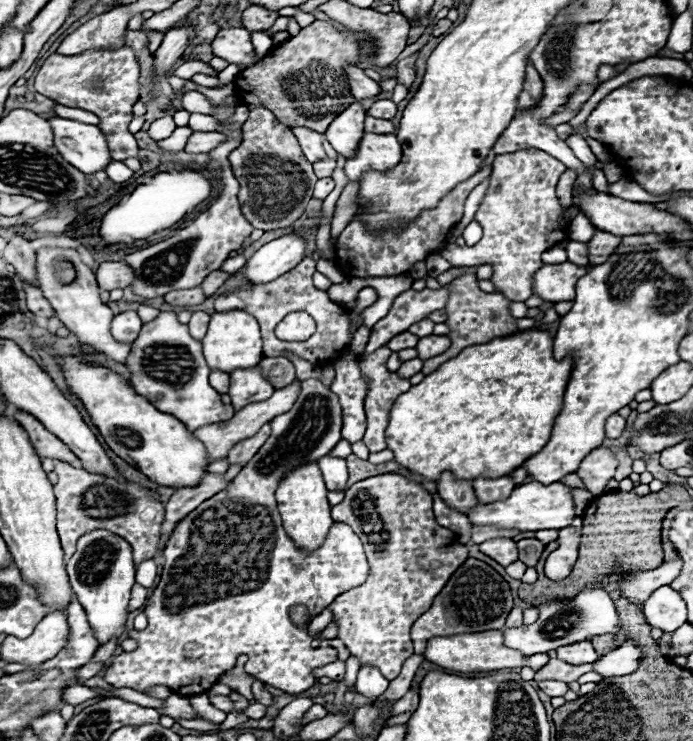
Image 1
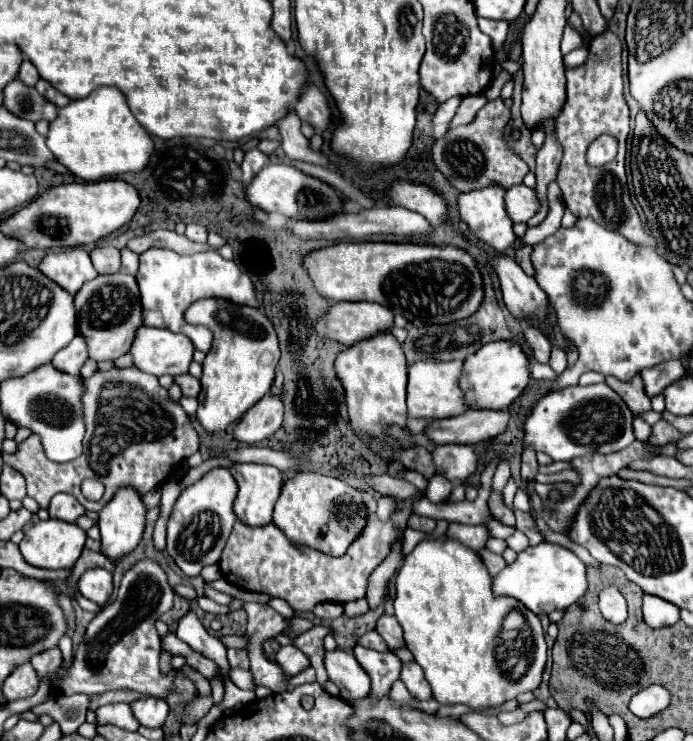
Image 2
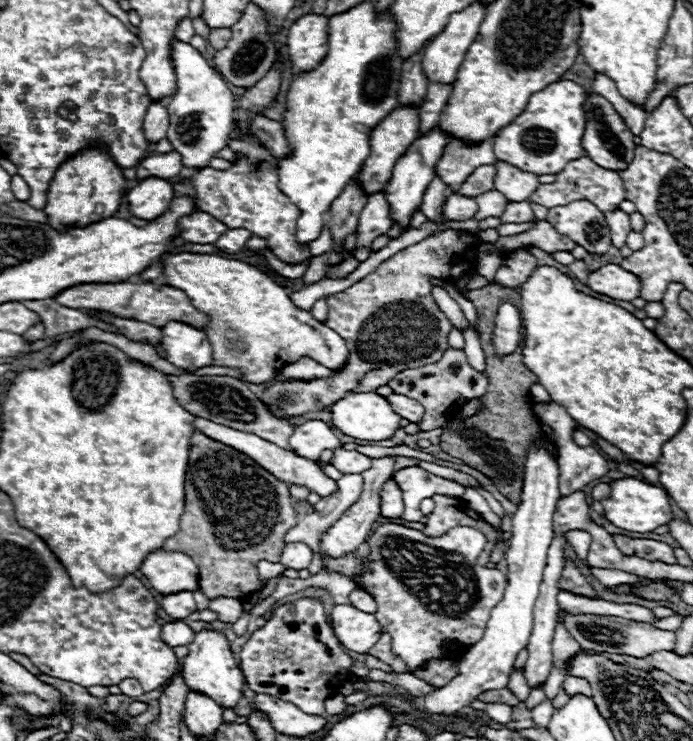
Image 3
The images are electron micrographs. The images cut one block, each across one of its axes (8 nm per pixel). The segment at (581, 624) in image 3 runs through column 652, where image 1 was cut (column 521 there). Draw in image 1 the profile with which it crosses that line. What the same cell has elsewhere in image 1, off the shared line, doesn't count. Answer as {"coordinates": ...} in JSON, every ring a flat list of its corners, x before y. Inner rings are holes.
{"coordinates":[[600,586,582,588,578,592,578,596,574,596,574,598,544,602,538,606,538,612,540,614,538,614,538,620,534,624,520,626,520,628,508,628,504,632,504,644,508,648,520,650,524,656,544,654,544,652,556,650,560,646,590,640,592,636,614,634,614,632,618,632,618,624,620,624,612,598]]}

